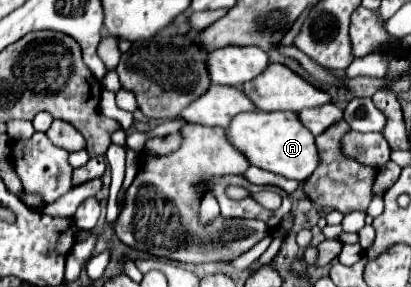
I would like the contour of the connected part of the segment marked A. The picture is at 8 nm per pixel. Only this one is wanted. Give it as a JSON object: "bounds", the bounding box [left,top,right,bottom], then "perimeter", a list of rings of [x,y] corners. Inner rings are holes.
{"bounds":[226,112,318,180],"perimeter":[[[240,112],[232,118],[226,138],[246,156],[250,166],[258,166],[292,180],[306,180],[318,166],[314,136],[300,124],[300,120],[296,120],[296,112]]]}

